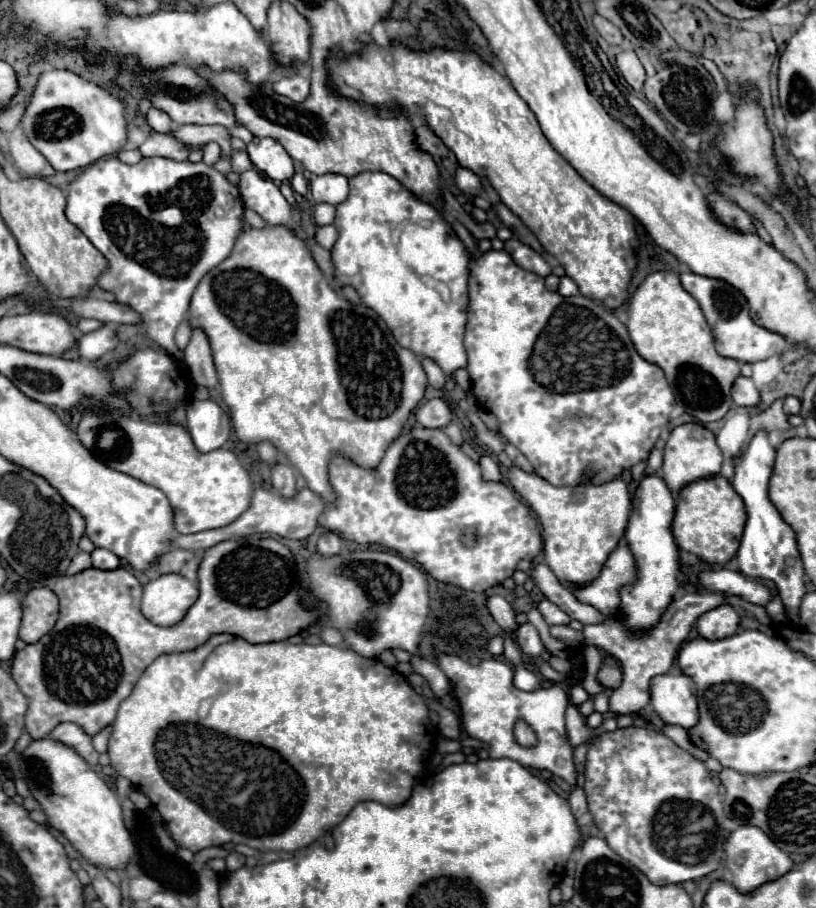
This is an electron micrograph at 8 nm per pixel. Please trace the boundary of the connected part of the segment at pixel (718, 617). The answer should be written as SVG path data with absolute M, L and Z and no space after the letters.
M728 603L714 607L712 611L706 611L696 621L698 633L710 641L734 635L738 631L738 625L740 625L740 613Z

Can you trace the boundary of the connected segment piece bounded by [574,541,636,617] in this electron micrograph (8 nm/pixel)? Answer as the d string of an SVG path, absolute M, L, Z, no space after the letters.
M620 541L600 577L586 587L574 589L574 595L578 601L596 607L606 617L614 617L620 607L620 589L628 583L636 583L636 561L628 543Z

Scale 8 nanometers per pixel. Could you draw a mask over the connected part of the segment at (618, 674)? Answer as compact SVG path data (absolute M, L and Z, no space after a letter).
M606 659L606 661L604 661L604 665L602 665L600 671L598 671L598 681L600 681L604 687L608 687L608 689L620 687L620 683L622 683L622 671L620 671L620 667L616 665L616 661L612 661L612 659Z

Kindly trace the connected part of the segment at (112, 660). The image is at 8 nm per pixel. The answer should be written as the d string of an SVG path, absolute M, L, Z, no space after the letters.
M240 537L240 539L228 539L216 543L216 547L204 551L204 559L198 567L198 581L200 581L200 597L188 609L184 619L172 627L158 627L142 615L140 611L142 585L124 567L118 567L114 571L102 571L90 567L72 577L58 577L56 585L52 587L60 599L60 617L56 625L40 641L26 645L22 651L16 651L10 667L12 679L28 699L26 731L30 733L30 737L42 739L50 735L58 723L64 721L78 723L88 735L96 735L106 725L114 723L118 705L132 693L142 671L156 657L164 653L180 653L180 651L196 649L198 645L206 643L210 635L216 633L230 633L248 643L284 641L296 635L298 631L306 629L316 617L314 611L308 611L300 605L302 587L300 587L300 577L296 571L294 557L290 563L290 549L272 537L260 537L260 539Z

